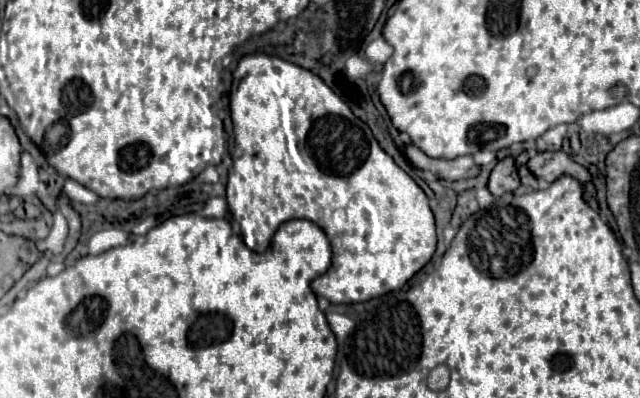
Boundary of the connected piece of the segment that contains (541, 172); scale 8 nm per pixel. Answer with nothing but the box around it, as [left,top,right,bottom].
[528,152,596,204]

